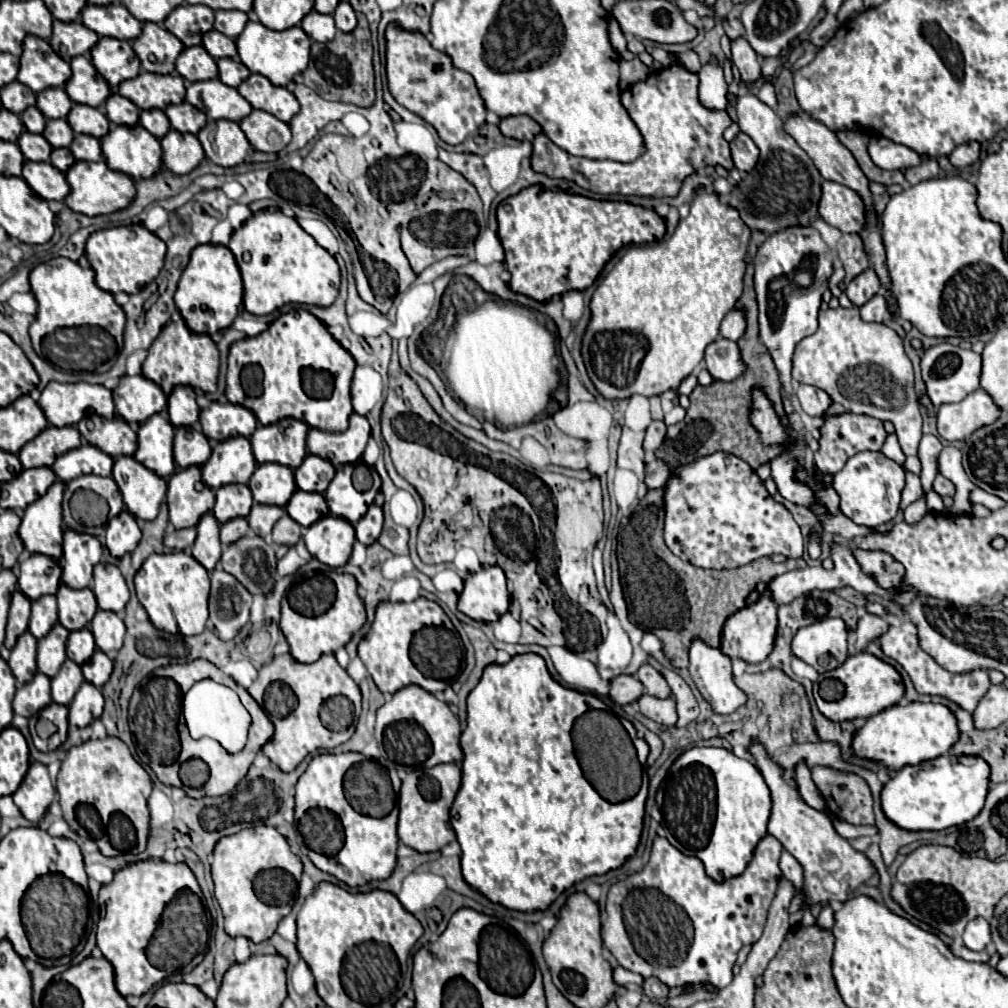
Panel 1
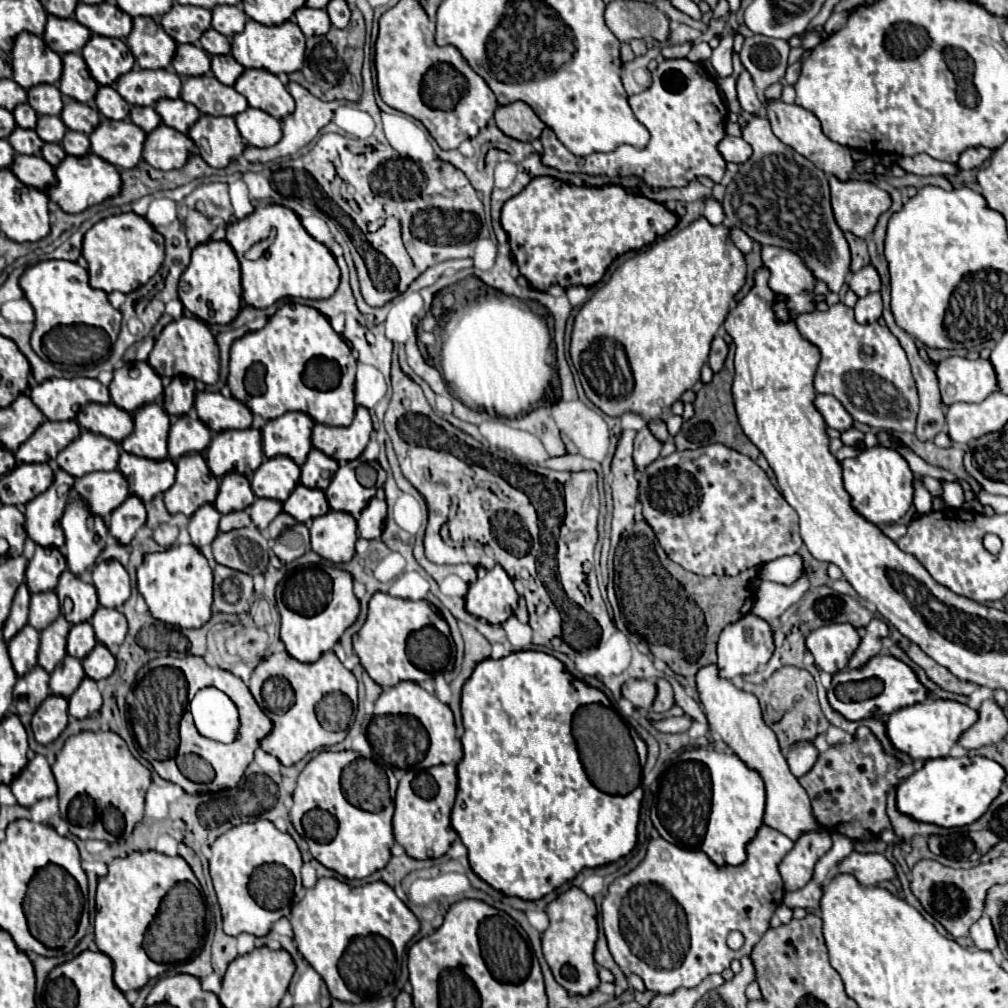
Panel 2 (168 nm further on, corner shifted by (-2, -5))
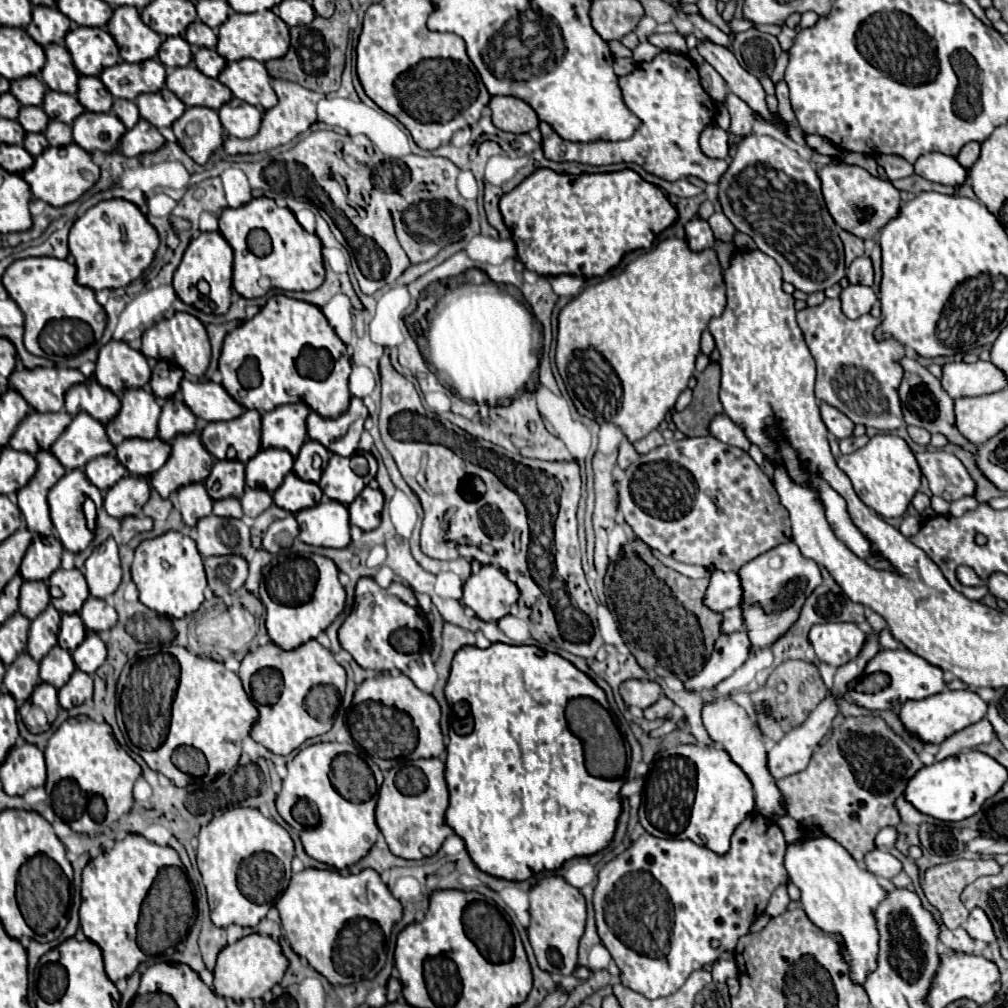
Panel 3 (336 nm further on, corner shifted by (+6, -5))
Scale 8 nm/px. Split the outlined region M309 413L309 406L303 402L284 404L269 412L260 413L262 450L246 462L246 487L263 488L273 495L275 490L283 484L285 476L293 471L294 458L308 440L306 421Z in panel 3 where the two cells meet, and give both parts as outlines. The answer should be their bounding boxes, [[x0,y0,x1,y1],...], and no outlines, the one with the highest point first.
[[260,402,309,458],[245,448,294,494]]

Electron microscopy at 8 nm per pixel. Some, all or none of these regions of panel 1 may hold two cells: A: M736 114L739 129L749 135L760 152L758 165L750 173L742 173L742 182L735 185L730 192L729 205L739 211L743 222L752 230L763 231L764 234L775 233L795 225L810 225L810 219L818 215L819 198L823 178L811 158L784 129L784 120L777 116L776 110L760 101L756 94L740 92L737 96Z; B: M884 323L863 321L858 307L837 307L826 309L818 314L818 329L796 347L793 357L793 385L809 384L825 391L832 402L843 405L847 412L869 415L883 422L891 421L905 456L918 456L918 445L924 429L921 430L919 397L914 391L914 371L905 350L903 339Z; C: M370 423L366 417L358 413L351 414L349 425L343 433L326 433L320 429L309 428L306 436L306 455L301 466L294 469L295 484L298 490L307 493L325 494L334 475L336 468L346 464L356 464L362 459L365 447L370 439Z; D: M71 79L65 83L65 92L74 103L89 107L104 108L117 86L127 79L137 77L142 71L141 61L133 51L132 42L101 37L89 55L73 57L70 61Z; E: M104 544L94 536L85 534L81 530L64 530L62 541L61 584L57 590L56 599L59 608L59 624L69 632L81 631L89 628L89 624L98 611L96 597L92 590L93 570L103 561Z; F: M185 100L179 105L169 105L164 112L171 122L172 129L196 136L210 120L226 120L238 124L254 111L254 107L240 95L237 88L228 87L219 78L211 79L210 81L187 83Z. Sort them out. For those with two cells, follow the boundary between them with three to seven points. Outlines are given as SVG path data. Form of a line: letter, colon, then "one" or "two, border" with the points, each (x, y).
A: one
B: one
C: two, border (308, 454), (312, 453), (325, 458), (335, 468)
D: two, border (89, 55), (94, 68), (114, 91)
E: two, border (61, 583), (76, 589), (91, 587)
F: two, border (186, 100), (198, 108), (209, 120)

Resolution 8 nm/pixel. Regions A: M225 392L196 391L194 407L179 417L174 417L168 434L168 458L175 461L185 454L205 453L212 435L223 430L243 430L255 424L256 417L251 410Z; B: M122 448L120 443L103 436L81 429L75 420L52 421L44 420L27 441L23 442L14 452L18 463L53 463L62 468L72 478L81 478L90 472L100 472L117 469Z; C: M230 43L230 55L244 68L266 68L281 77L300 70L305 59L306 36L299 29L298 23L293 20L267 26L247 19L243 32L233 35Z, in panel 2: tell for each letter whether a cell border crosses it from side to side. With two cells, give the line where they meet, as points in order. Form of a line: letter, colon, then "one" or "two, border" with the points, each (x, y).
A: two, border (193, 407), (195, 413), (212, 434)
B: two, border (82, 429), (54, 457), (53, 462)
C: one

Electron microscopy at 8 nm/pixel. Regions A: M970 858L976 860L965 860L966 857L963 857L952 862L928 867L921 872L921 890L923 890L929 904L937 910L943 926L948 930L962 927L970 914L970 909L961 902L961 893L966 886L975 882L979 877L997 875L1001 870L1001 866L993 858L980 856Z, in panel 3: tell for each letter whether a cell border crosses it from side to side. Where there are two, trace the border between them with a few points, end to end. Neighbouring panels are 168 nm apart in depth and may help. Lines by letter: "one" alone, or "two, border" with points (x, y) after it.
A: one

